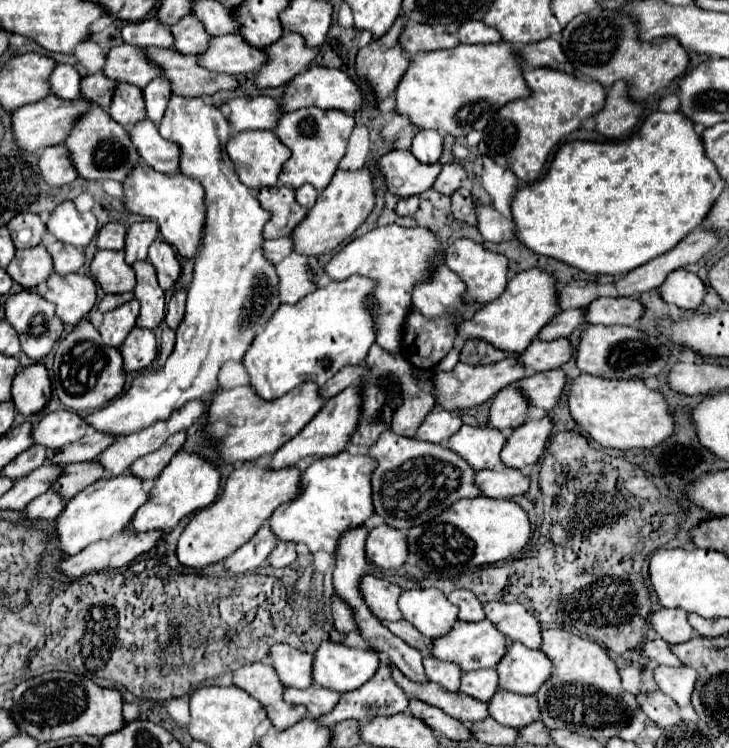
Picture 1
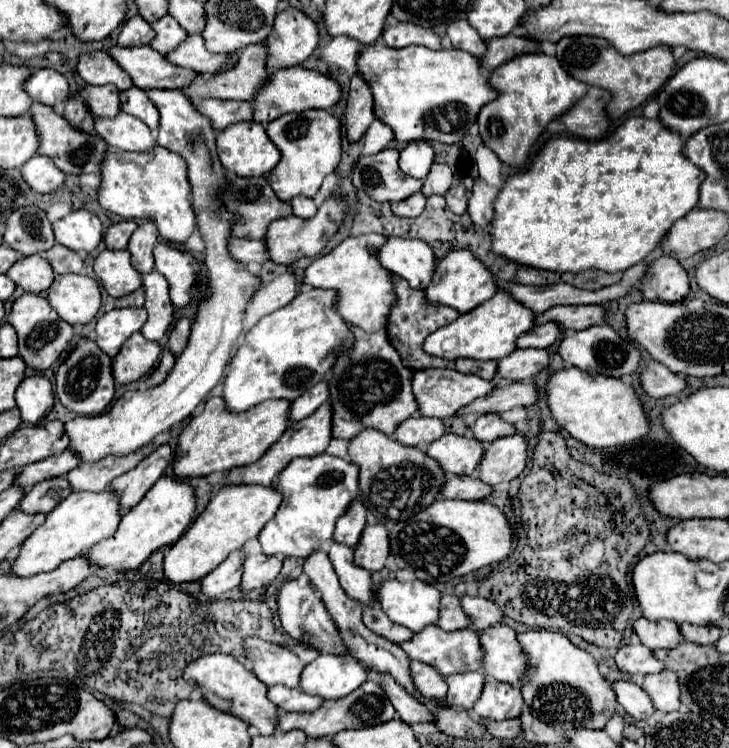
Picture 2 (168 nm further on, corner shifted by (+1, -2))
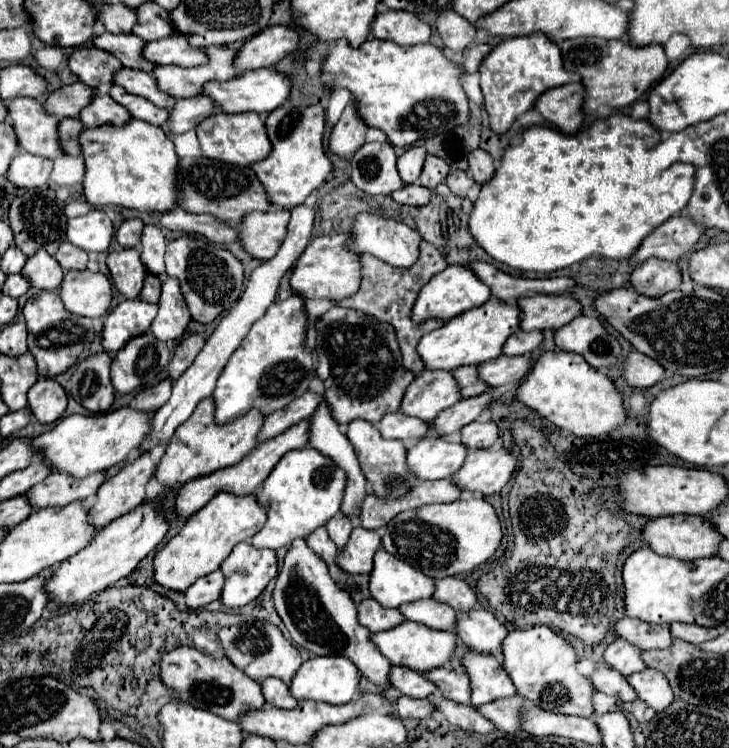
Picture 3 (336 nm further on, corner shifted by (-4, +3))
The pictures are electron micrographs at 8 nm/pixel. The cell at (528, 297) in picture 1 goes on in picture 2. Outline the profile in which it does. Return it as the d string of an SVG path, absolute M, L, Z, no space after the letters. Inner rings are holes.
M497 290L497 294L477 306L471 312L461 314L455 322L449 326L439 328L425 340L425 350L433 356L457 360L457 358L477 358L477 360L501 360L503 356L509 356L517 348L517 338L525 332L529 332L535 326L535 312L531 312L527 306L523 306L513 296L507 296L507 292Z

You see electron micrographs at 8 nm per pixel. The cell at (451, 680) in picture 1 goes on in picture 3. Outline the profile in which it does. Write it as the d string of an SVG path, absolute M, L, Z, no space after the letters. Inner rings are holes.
M392 667L388 673L388 687L412 699L426 699L426 695L436 691L436 687L432 687L432 683L428 683L422 673L408 667Z

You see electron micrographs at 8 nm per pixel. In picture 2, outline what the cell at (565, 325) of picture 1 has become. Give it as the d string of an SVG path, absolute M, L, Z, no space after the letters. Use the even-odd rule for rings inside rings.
M547 322L543 326L531 328L531 332L525 332L519 340L519 348L549 348L561 334L561 326L555 322Z

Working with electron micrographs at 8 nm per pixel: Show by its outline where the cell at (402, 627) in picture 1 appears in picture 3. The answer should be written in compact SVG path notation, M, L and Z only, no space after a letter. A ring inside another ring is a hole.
M364 599L358 603L358 621L368 631L376 633L376 631L392 629L392 627L404 623L406 619L400 615L398 609L380 607L380 603L376 603L376 599Z

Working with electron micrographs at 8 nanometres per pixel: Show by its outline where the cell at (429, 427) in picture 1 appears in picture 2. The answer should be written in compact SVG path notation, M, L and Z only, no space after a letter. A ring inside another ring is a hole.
M413 416L413 418L407 418L403 424L399 424L395 438L405 446L427 448L431 442L439 440L439 436L443 434L445 434L443 420L427 418L427 416Z

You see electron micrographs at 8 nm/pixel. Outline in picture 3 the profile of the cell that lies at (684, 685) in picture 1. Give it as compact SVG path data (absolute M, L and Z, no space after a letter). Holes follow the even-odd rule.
M644 669L640 673L632 673L626 677L626 681L636 691L638 701L652 707L654 711L660 711L660 709L668 707L668 703L674 701L668 681L656 669Z

